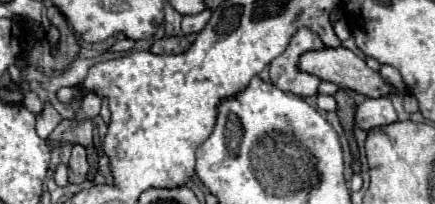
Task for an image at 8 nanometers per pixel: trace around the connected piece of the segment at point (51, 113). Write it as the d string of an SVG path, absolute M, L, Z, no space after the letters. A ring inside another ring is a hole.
M44 104L44 112L38 116L38 124L36 124L36 130L38 130L38 136L40 138L48 138L50 132L62 122L62 116L50 106L50 104Z

